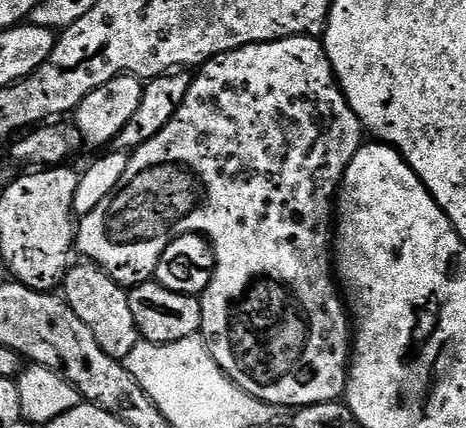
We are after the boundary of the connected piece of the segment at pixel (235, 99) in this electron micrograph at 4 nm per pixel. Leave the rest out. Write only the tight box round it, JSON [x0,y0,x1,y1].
[75,36,363,411]

